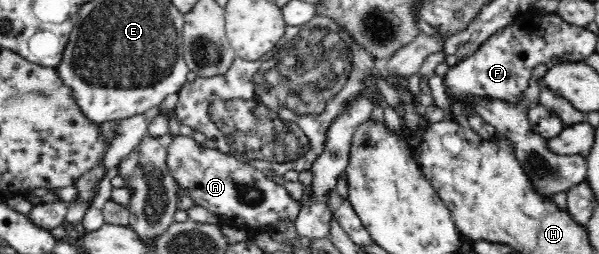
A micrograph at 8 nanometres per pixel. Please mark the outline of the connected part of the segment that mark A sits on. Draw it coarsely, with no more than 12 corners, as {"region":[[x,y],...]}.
{"region":[[171,135],[166,164],[206,223],[295,219],[293,192],[237,154]]}

